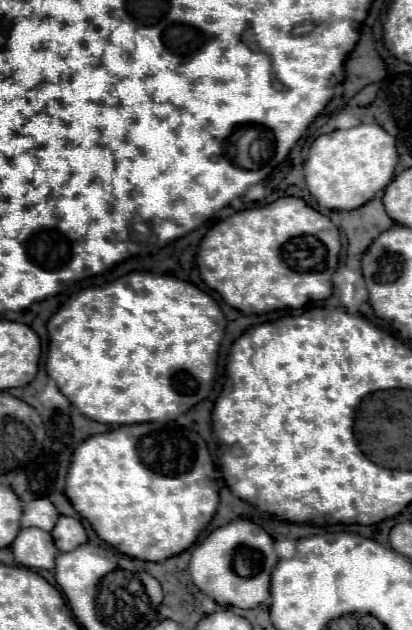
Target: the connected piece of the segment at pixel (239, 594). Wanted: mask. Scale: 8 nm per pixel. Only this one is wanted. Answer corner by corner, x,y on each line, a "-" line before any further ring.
238,518
216,528
198,544
190,560
190,576
194,584
220,606
256,608
270,596
270,574
278,562
272,536
258,524

